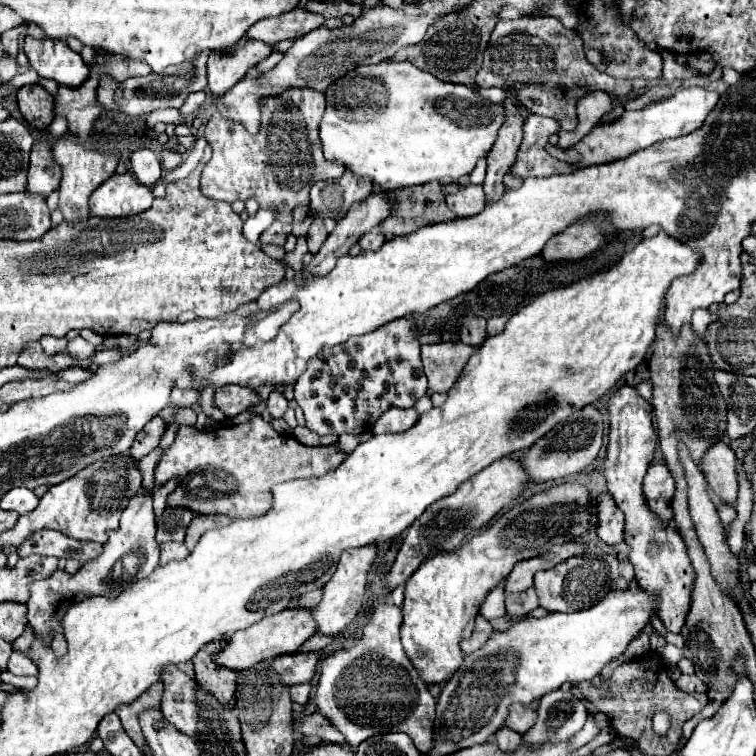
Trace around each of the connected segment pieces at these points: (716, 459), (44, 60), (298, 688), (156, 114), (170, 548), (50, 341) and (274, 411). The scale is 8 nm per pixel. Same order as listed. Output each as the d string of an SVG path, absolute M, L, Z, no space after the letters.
M718 441L706 455L702 457L700 469L704 477L708 477L708 485L712 493L722 499L724 503L734 503L738 495L738 477L736 477L736 455L734 451L724 443Z
M26 37L24 53L40 77L54 79L66 87L78 87L88 79L88 65L64 41Z
M310 683L292 685L292 689L290 689L292 701L298 703L298 705L308 705L308 701L310 701L310 693L312 693L312 685L310 685Z
M174 108L168 109L159 109L155 110L150 113L149 117L147 118L147 127L153 128L157 122L161 122L165 124L185 124L186 120L180 114L179 110Z
M162 543L160 545L160 565L166 565L172 559L186 559L188 549L184 543Z
M46 337L46 339L40 339L42 347L44 347L44 353L46 355L56 355L56 353L62 353L66 351L66 337L62 339L54 339L54 337Z
M272 391L270 397L268 397L266 407L268 407L268 413L270 413L274 419L278 419L278 417L282 417L284 411L288 409L288 401L284 399L284 395L282 395L280 391Z

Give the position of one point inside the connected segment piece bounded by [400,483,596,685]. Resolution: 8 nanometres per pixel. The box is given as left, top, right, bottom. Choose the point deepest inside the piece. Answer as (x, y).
(443, 597)

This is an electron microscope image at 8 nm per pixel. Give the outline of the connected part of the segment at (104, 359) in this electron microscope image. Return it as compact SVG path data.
M117 349L104 350L96 353L96 355L92 358L92 365L89 367L89 371L93 371L93 364L108 364L114 362L120 358L120 352Z

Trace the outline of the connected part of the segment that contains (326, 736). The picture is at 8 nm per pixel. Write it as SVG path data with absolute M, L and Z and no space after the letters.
M294 713L294 727L302 735L318 735L324 743L334 743L334 745L346 745L346 737L332 727L320 713L304 715L304 713Z

